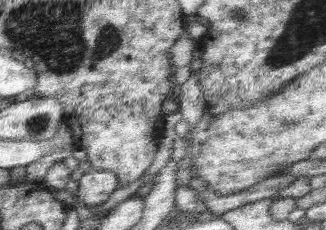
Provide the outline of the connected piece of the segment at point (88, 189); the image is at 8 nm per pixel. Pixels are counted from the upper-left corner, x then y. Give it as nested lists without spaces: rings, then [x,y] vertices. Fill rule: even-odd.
[[[91,170],[79,179],[79,190],[75,192],[80,201],[88,207],[103,204],[113,191],[118,189],[118,176],[113,171]]]

